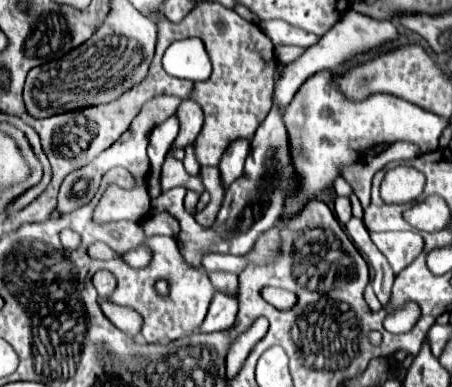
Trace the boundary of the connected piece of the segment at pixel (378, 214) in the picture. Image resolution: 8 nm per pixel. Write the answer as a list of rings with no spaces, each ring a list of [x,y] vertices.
[[[379,170],[372,180],[371,204],[364,211],[363,221],[366,228],[372,232],[399,232],[399,230],[413,230],[401,216],[403,204],[387,204],[379,196],[379,184],[385,176],[385,170]]]

